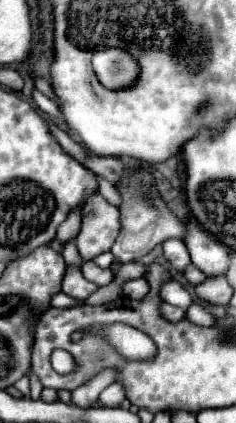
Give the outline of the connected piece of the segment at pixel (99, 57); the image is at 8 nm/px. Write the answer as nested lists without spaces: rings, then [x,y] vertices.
[[[108,48],[96,52],[92,58],[92,66],[98,80],[108,90],[130,88],[130,84],[138,80],[138,70],[140,70],[134,56],[130,56],[122,48]]]

